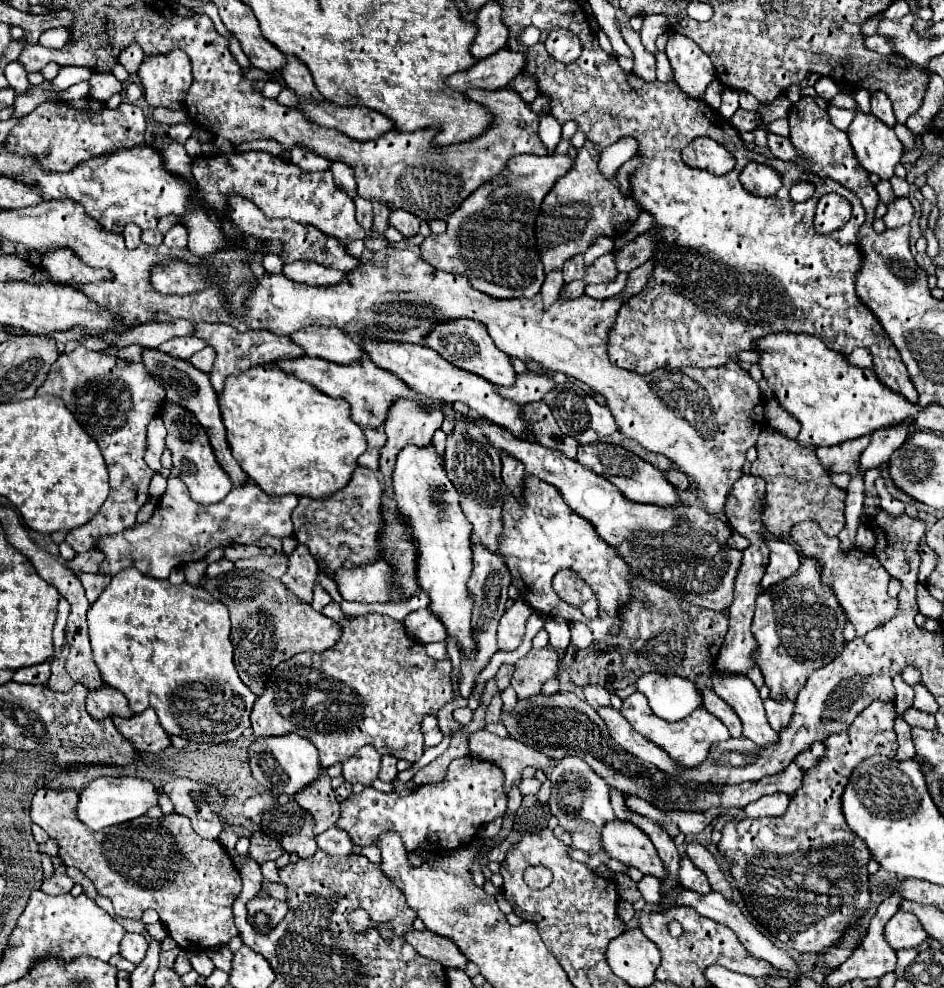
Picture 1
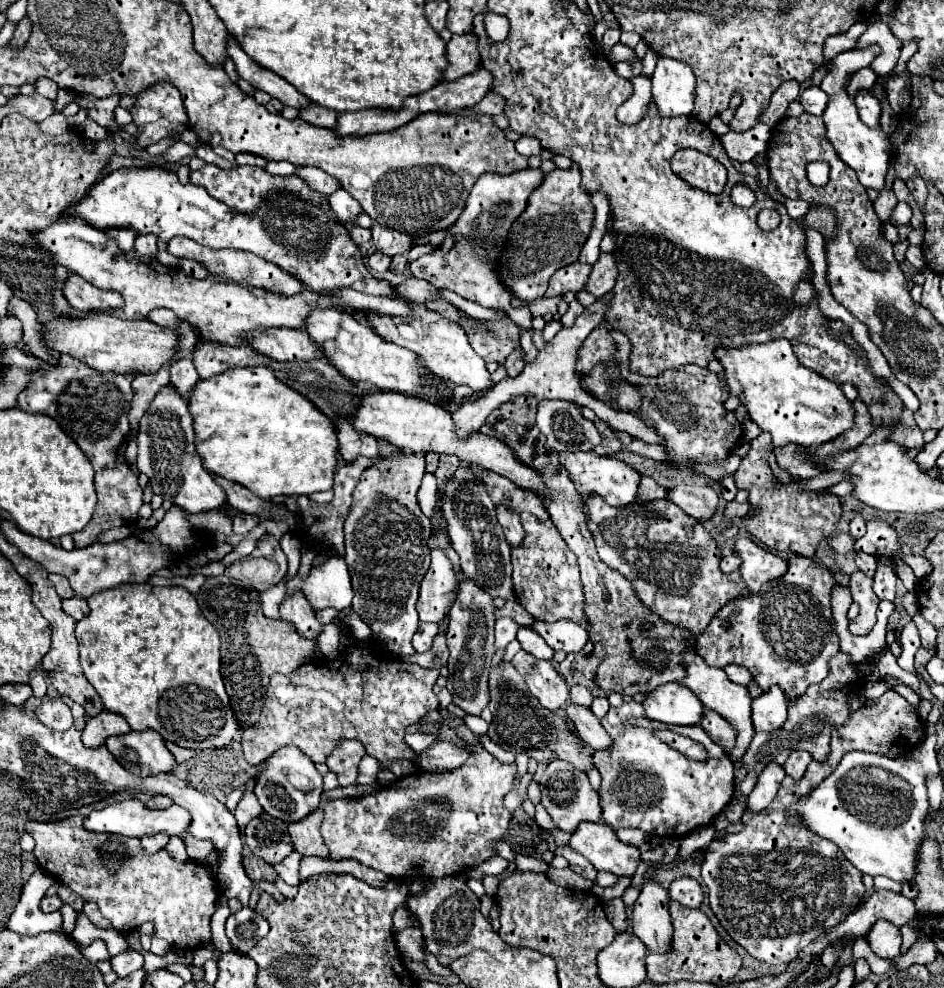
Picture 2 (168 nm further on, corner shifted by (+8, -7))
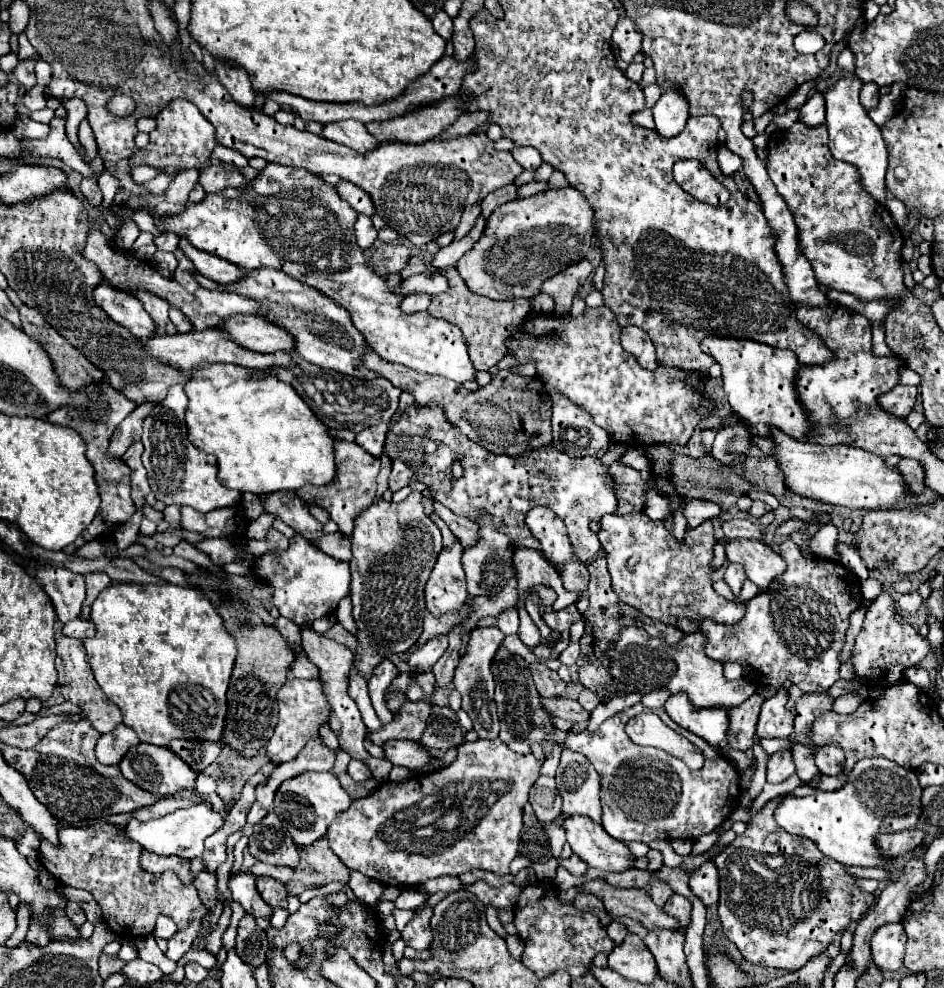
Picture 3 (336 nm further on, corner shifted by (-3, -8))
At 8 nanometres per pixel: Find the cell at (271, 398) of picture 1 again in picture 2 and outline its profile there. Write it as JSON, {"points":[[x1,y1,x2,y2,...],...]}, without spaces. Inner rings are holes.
{"points":[[231,369,209,379,201,379,189,391,187,407,193,417,195,449,205,471,235,481,259,497,309,495,333,487,333,473,337,467,335,453,339,447,335,425,323,413,315,411,307,399,303,399,285,383,279,383,279,379,271,375,271,369]]}

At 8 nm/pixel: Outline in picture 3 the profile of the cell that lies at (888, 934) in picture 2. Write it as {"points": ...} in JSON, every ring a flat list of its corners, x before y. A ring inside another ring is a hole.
{"points":[[902,922,880,926,872,940,872,960,880,970,900,970,904,966,904,948,906,948,906,932]]}

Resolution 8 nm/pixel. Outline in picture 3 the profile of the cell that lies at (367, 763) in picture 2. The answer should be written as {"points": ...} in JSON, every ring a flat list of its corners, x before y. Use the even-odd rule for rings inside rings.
{"points":[[352,760,352,762,348,764,348,774,350,774,354,780,362,780,362,782,366,782,366,780,372,778,370,768,368,768,364,762,358,762,358,760]]}

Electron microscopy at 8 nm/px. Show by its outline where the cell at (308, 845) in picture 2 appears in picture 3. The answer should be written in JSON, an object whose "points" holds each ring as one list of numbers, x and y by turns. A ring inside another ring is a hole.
{"points":[[322,838,310,844,310,848,300,848,300,864,286,884,286,890,292,896,300,896,314,884,328,884,334,880,348,882,348,874,350,870,330,850,328,838]]}

